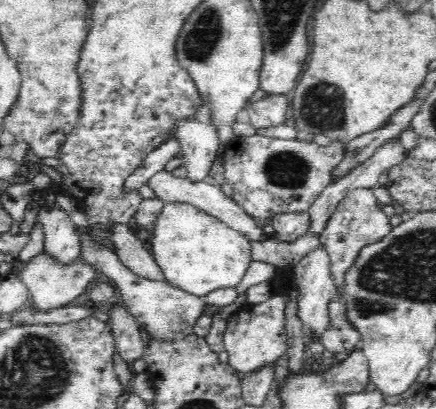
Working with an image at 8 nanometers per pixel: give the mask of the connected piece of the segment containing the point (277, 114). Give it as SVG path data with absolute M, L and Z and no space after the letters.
M286 95L267 96L257 102L249 103L242 114L242 119L255 129L279 126L287 120L287 113L290 112L289 101Z

